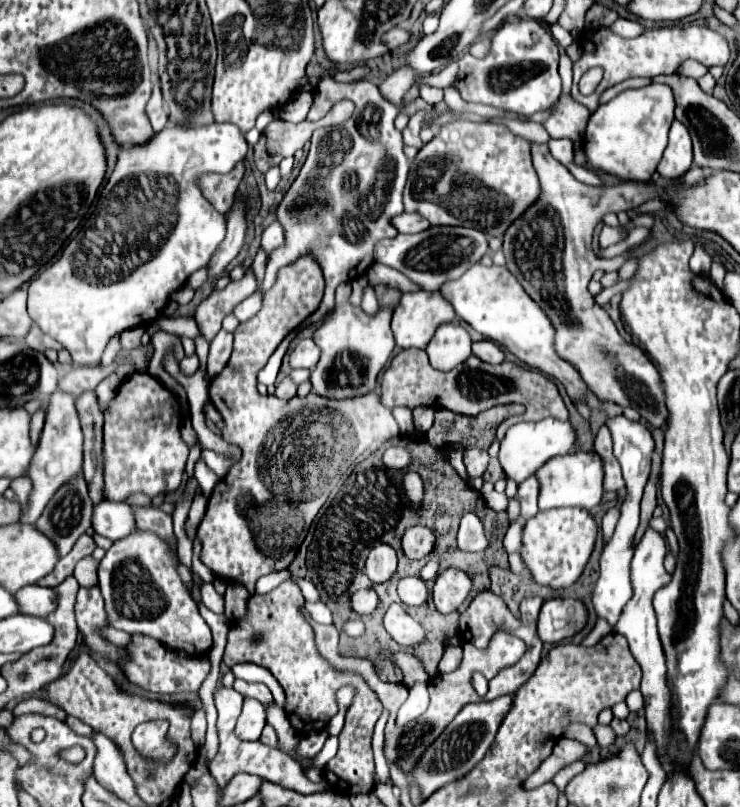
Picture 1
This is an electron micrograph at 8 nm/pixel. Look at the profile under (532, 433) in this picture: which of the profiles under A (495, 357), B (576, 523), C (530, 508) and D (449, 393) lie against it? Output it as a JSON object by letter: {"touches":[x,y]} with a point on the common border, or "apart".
{"A":"apart","B":"apart","C":{"touches":[526,477]},"D":{"touches":[543,418]}}

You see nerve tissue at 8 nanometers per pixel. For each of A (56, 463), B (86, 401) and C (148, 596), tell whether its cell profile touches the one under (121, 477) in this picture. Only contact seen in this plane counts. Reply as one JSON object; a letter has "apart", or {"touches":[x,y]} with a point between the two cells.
{"A":"apart","B":{"touches":[102,456]},"C":"apart"}

